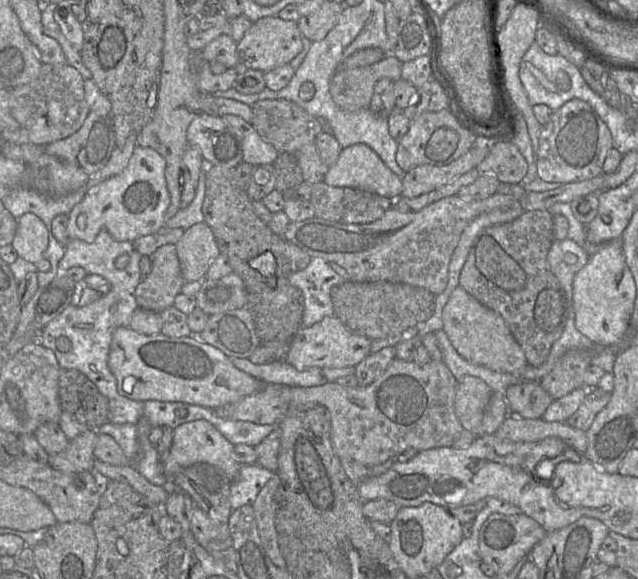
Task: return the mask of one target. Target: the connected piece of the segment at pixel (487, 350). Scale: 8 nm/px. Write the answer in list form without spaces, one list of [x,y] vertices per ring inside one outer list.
[[[457,286],[451,292],[443,308],[442,322],[449,341],[468,362],[507,373],[519,373],[527,365],[525,353],[504,319],[479,303],[462,287]]]

